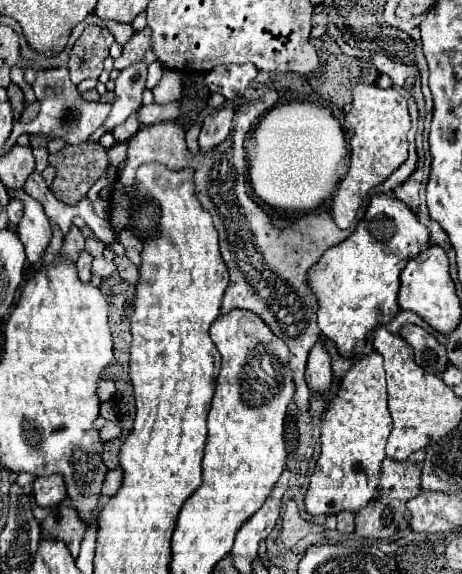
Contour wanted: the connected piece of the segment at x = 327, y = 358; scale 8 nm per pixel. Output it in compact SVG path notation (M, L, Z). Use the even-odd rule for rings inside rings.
M319 341L309 353L305 381L309 389L315 391L327 391L331 385L331 355L327 353L323 341Z

